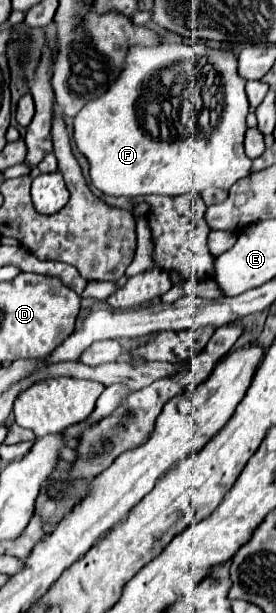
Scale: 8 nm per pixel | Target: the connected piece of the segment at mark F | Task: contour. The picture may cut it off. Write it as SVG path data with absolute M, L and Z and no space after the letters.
M162 43L154 47L130 47L126 53L126 65L122 73L118 75L118 81L110 85L110 89L100 95L98 99L84 105L82 111L74 117L74 143L76 149L88 159L90 165L90 179L92 185L110 197L138 197L138 195L184 195L184 193L202 193L208 187L218 189L230 189L238 179L250 175L252 161L246 157L244 151L244 137L248 129L246 117L248 115L248 99L244 93L246 81L238 75L238 63L236 55L232 51L224 49L210 49L204 45L176 45L176 43Z

